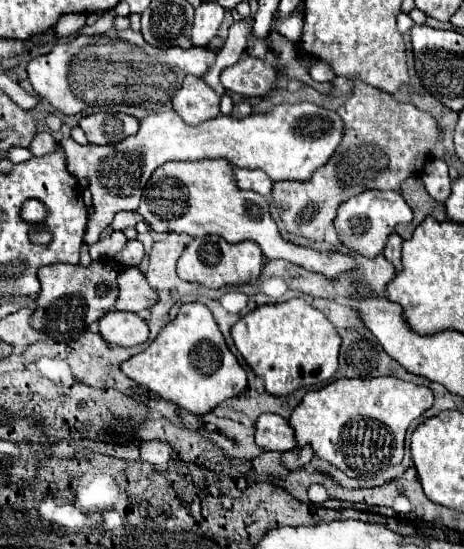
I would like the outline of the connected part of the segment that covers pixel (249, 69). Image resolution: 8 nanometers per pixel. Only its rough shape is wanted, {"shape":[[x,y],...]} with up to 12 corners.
{"shape":[[245,56],[225,68],[227,92],[265,96],[275,90],[273,62]]}

